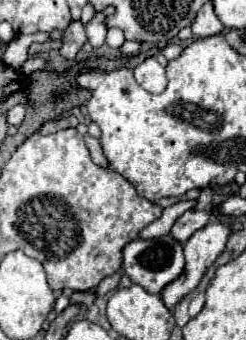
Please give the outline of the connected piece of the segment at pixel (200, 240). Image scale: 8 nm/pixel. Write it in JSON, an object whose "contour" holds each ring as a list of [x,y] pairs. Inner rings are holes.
{"contour":[[[210,221],[206,227],[198,229],[184,245],[186,267],[184,273],[172,281],[164,291],[162,299],[168,309],[172,309],[184,295],[196,289],[206,269],[218,259],[218,255],[226,249],[226,241],[230,237],[230,225],[220,221]]]}

